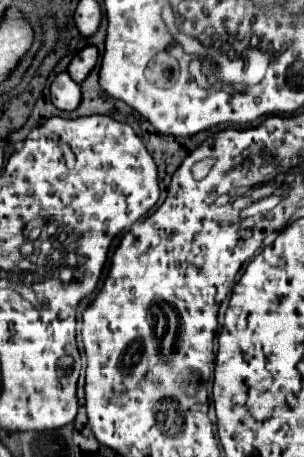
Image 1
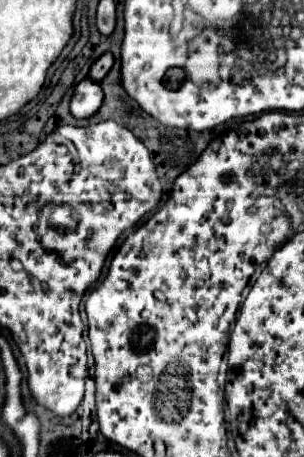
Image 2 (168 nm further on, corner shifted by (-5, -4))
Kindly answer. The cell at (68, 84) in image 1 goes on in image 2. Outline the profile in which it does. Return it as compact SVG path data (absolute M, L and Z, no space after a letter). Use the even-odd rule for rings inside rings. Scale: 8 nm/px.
M83 79L75 85L75 91L73 91L73 97L71 97L71 103L69 103L71 115L77 117L77 119L91 117L101 107L101 101L103 101L101 85L97 81Z

